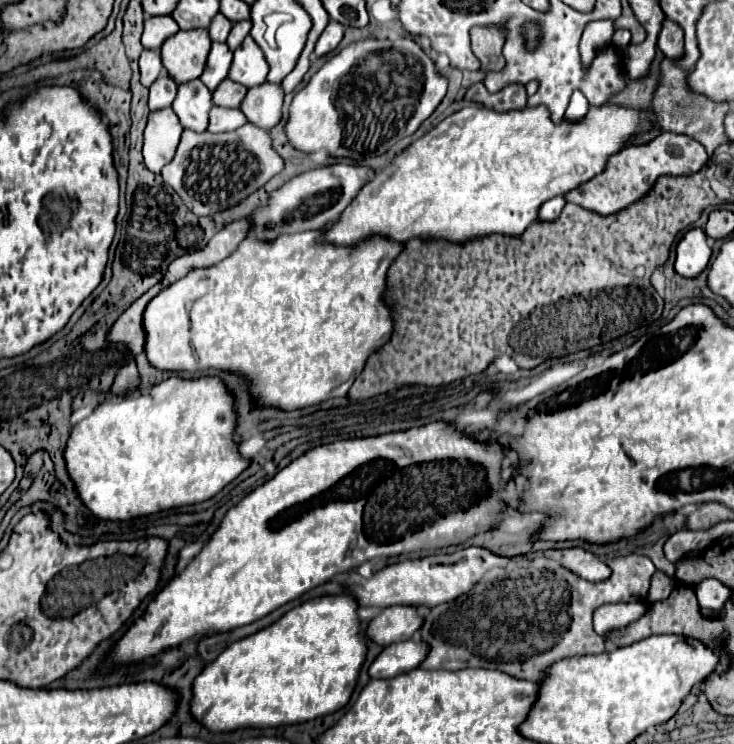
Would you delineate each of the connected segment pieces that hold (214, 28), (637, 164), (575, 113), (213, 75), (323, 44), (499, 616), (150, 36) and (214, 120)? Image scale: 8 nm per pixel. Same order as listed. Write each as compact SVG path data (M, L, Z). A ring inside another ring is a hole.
M222 14L216 16L216 18L212 20L210 28L208 28L210 38L212 38L214 42L226 42L230 30L232 30L232 22L230 22L226 16L222 16Z
M662 132L648 144L640 146L630 146L626 152L620 152L610 160L610 168L602 172L602 176L594 176L594 180L588 180L586 184L580 184L578 188L570 190L566 194L566 200L572 204L578 204L582 208L588 208L598 214L612 214L618 212L626 206L630 206L638 196L644 196L656 182L658 176L662 174L672 174L672 176L682 176L682 174L694 174L702 164L706 164L708 152L706 148L694 140L692 136L684 134L674 134L674 132Z
M574 90L572 98L570 98L570 106L566 110L566 116L570 116L570 120L576 120L578 116L584 116L588 108L588 100L584 98L584 94L580 90Z
M212 44L204 74L200 76L200 80L210 88L210 92L214 92L218 88L218 84L228 78L232 66L232 52L226 44Z
M330 20L330 24L326 26L326 30L322 32L322 36L316 42L316 50L314 50L316 56L324 56L324 54L330 54L332 50L336 50L338 44L342 42L342 38L344 38L344 26Z
M628 554L628 556L618 556L618 558L612 558L610 560L612 564L612 576L604 582L588 582L584 578L580 578L578 574L570 572L568 568L564 568L560 562L556 560L548 560L544 564L544 568L514 568L514 570L506 570L506 568L494 568L490 572L486 572L486 576L466 594L458 596L458 600L452 600L452 602L446 602L446 604L440 604L440 606L434 606L430 610L426 610L426 616L424 616L424 626L420 628L418 636L422 640L426 640L430 644L430 652L428 652L428 658L422 662L422 668L442 668L442 670L458 670L458 668L468 668L468 666L474 666L474 668L496 668L496 670L502 670L510 676L518 676L518 678L524 678L524 680L542 680L546 676L546 668L552 666L554 662L558 660L564 660L564 658L572 658L572 656L588 656L588 654L602 654L606 650L606 642L590 642L590 638L596 638L590 636L592 634L592 612L600 606L600 604L608 604L608 602L646 602L648 600L648 588L650 588L650 581L652 574L656 572L652 560L644 554Z
M146 16L144 20L144 34L142 34L142 46L146 50L160 50L160 46L178 32L178 24L172 20L172 16Z
M214 106L210 112L210 128L208 132L232 132L246 124L246 116L240 108L222 108Z

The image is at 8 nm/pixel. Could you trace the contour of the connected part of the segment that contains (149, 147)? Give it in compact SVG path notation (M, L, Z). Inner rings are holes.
M174 110L170 112L150 112L146 130L144 130L144 164L154 174L160 174L160 170L174 158L182 124Z

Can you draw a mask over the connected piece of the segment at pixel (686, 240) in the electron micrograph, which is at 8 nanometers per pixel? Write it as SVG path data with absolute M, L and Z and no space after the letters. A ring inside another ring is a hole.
M692 228L676 246L676 272L684 278L696 278L710 260L710 246L702 228Z

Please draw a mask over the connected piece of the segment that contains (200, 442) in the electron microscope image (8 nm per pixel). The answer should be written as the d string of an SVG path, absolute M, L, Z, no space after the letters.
M170 376L168 380L162 380L160 384L156 384L152 388L150 394L146 396L138 396L138 398L126 398L122 402L116 404L100 404L88 418L84 418L82 422L78 422L72 432L70 438L66 442L66 462L68 462L68 472L76 484L76 490L88 510L90 516L98 518L98 520L128 520L128 518L138 518L138 516L148 516L166 508L176 508L176 506L186 506L186 504L196 504L196 502L204 502L208 498L212 498L214 494L218 494L224 486L228 486L234 478L238 478L240 472L244 472L250 466L250 460L242 456L238 442L234 440L236 434L236 402L234 396L228 392L228 386L222 382L222 378L218 376L202 376L202 378L194 378L194 380L186 380L180 376Z

